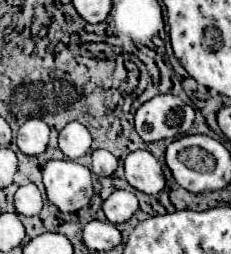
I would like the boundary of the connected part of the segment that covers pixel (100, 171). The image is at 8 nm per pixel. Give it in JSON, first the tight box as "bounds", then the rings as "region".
{"bounds":[92,150,118,176],"region":[[[94,150],[92,152],[92,172],[98,176],[112,176],[116,172],[118,160],[108,150]]]}

